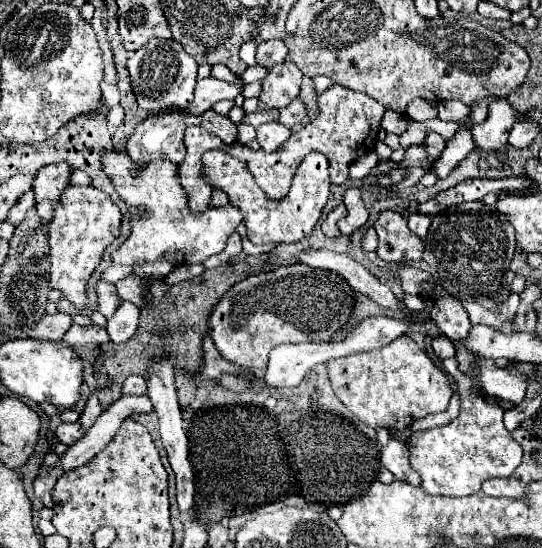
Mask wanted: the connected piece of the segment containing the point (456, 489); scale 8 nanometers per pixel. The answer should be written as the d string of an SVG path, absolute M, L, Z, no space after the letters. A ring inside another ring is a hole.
M456 361L446 365L446 373L458 385L460 395L460 415L444 427L412 433L408 439L410 463L412 469L422 479L422 489L430 491L430 495L448 495L448 497L464 497L478 493L482 481L494 477L508 477L522 463L522 447L504 427L504 409L500 405L490 405L484 401L480 393L472 393L472 379L468 375L460 375L456 369Z

